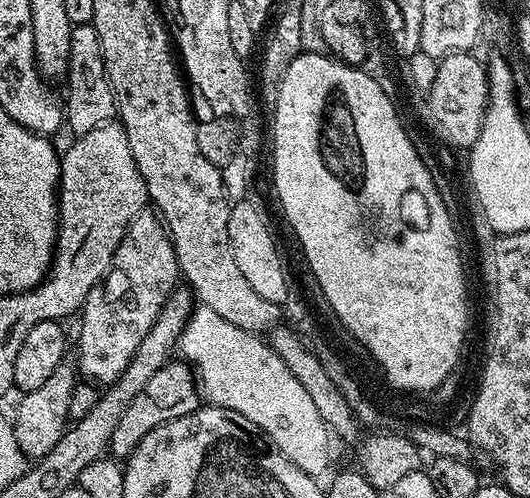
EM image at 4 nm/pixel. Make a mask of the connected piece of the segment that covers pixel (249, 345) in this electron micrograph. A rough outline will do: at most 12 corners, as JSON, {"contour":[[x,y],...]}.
{"contour":[[195,309],[201,395],[312,477],[332,432],[273,347]]}

